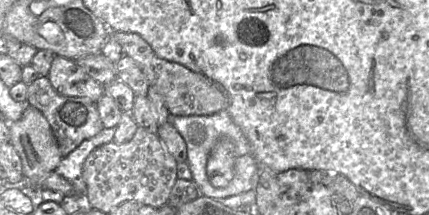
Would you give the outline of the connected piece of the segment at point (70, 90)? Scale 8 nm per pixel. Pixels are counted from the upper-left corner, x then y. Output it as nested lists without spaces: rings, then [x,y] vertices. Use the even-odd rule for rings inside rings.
[[[55,56],[47,77],[62,96],[82,97],[96,104],[104,95],[103,86],[72,59]]]

